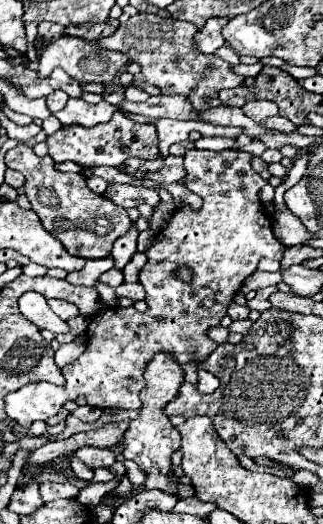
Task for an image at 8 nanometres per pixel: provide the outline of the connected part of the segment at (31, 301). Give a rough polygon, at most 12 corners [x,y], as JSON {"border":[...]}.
{"border":[[25,292],[19,310],[41,330],[67,334],[69,324],[51,312],[45,296]]}

